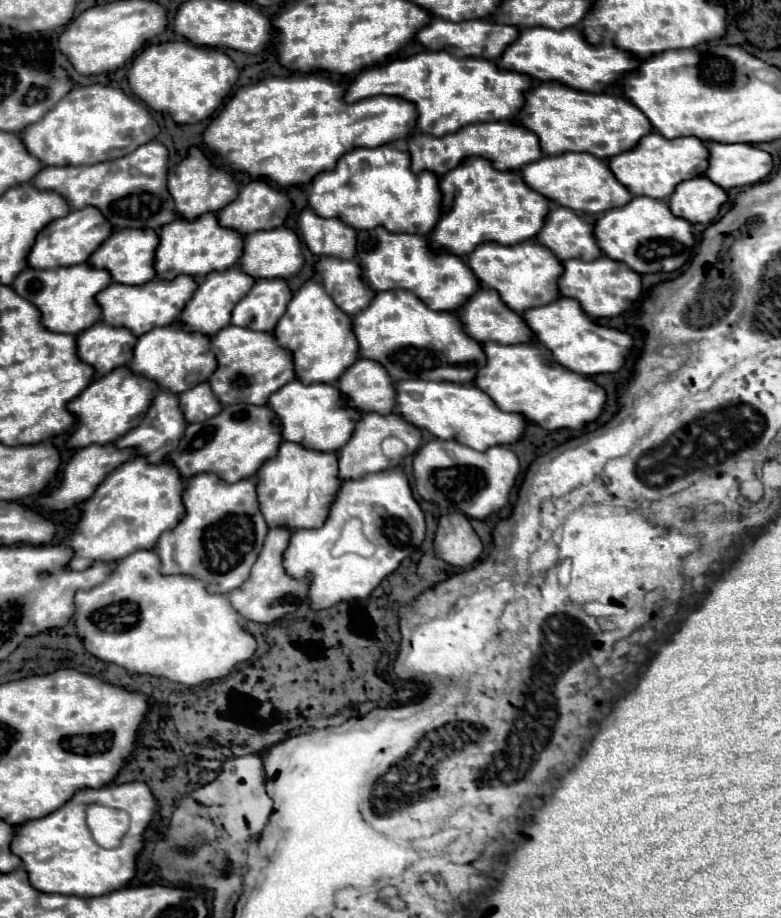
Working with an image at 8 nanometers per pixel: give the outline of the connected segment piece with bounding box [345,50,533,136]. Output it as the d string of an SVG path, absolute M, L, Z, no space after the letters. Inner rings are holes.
M421 52L411 58L393 60L385 66L369 68L361 72L355 82L347 88L345 100L357 102L361 98L371 98L375 94L401 96L415 102L419 110L417 132L427 132L433 136L445 136L457 132L459 128L475 122L511 120L523 108L523 92L533 86L533 78L527 74L499 70L491 60L483 58L457 58L449 52Z

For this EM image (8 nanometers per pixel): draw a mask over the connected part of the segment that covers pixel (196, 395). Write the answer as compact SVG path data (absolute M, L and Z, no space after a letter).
M201 382L181 394L181 408L185 412L187 422L203 422L211 416L217 416L223 406L219 404L219 400L215 400L211 386L207 382Z

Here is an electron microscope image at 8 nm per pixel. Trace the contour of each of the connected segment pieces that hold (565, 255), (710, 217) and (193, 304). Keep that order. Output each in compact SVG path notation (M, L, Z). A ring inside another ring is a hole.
M555 206L545 220L543 230L537 234L537 240L553 250L559 260L595 260L601 256L601 250L593 228L595 216L579 216L571 208Z
M697 176L679 184L669 198L669 208L675 216L689 220L691 224L711 224L729 196L717 184L711 184L707 176Z
M239 266L235 268L227 268L223 272L211 272L205 278L201 278L199 288L195 290L193 298L187 302L187 306L183 308L179 322L183 322L183 326L187 330L197 330L203 334L213 336L215 332L219 332L221 328L225 328L231 322L231 312L235 308L235 304L251 290L251 286L255 284L253 276L247 276L245 272L239 272Z

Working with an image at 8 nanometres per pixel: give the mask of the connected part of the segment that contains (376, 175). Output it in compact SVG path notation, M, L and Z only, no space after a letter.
M383 144L379 148L355 148L339 158L333 170L321 172L315 176L309 194L311 208L323 218L341 218L345 224L353 226L355 230L367 230L383 226L389 232L407 232L407 234L421 234L429 236L441 216L441 192L439 192L439 178L435 172L413 172L411 170L411 156L409 152L397 150L391 144Z

